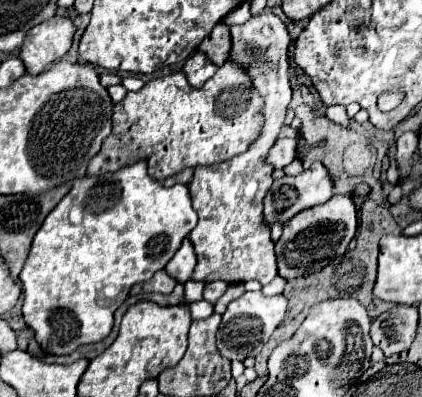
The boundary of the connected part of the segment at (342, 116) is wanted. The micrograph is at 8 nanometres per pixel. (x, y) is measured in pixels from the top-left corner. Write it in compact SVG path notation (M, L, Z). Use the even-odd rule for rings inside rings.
M330 106L330 108L326 108L326 118L330 118L338 126L350 130L350 122L352 120L346 116L346 108L344 106Z

